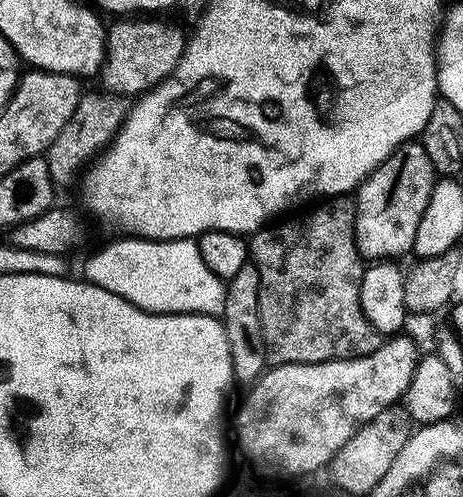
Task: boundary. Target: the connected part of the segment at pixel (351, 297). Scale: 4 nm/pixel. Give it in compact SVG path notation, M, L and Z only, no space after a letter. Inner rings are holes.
M341 202L334 204L337 204L334 208L321 208L314 216L294 215L272 226L266 226L260 232L253 233L248 243L230 232L205 232L196 237L203 262L207 264L211 274L215 274L220 280L231 281L250 260L257 268L259 314L262 316L261 343L266 361L274 368L354 360L367 354L375 354L375 350L382 346L383 337L373 329L371 322L367 322L361 305L361 287L366 265L357 250L356 211L349 209L348 212Z

